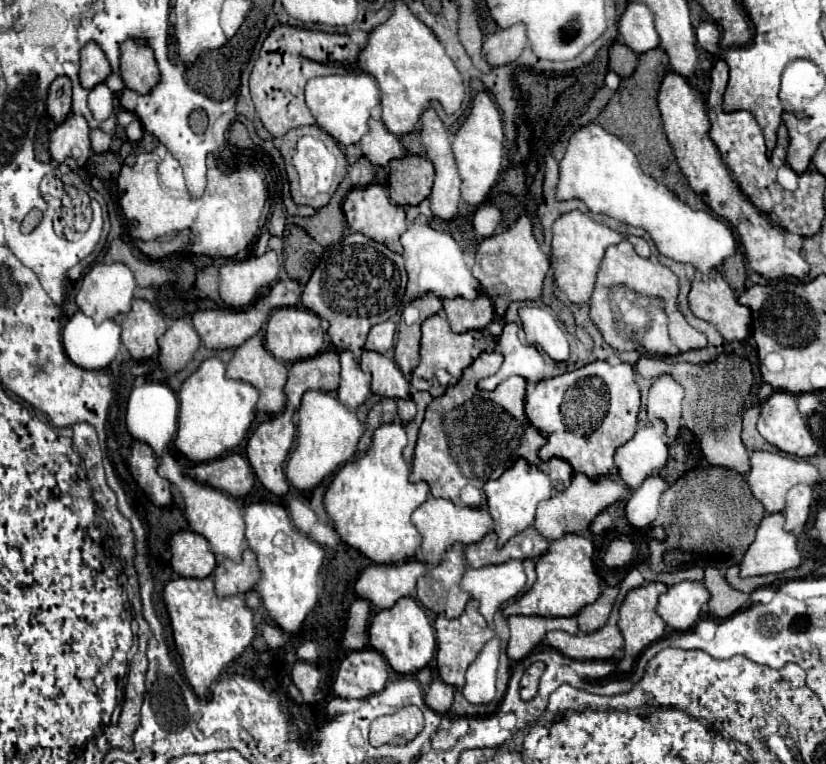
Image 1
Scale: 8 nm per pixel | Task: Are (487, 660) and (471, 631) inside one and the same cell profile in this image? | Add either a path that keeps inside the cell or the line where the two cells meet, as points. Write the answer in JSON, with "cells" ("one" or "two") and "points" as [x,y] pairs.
{"cells":"two","points":[[461,691],[465,685],[465,674],[468,667],[480,655],[484,645],[495,636]]}

